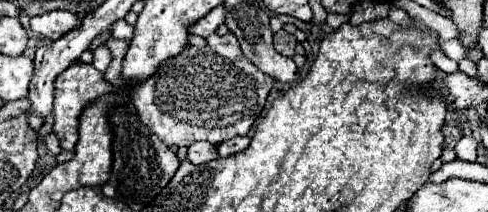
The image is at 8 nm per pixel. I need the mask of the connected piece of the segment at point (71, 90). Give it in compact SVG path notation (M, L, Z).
M73 61L63 73L57 75L55 79L55 101L53 101L53 133L59 137L61 147L73 151L75 143L79 139L77 135L77 119L83 111L85 105L89 105L91 101L95 101L101 95L107 95L113 91L113 85L109 85L103 77L101 71L97 71L93 65L89 63L81 63L81 61Z

